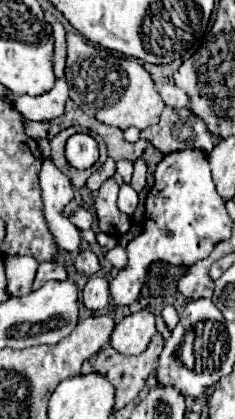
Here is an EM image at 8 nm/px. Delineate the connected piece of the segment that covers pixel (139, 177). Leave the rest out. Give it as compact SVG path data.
M139 158L139 160L133 162L133 166L135 166L135 172L133 172L133 178L131 178L131 186L137 192L141 192L143 186L145 186L145 160Z

